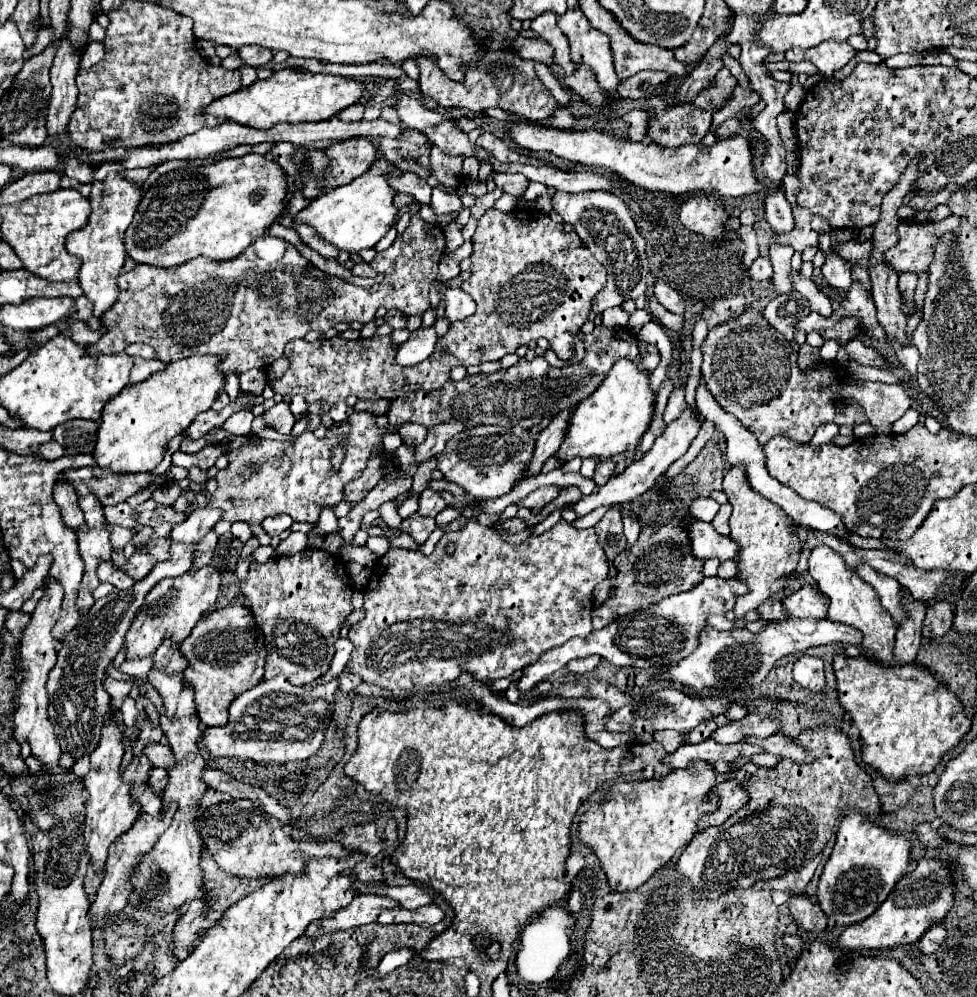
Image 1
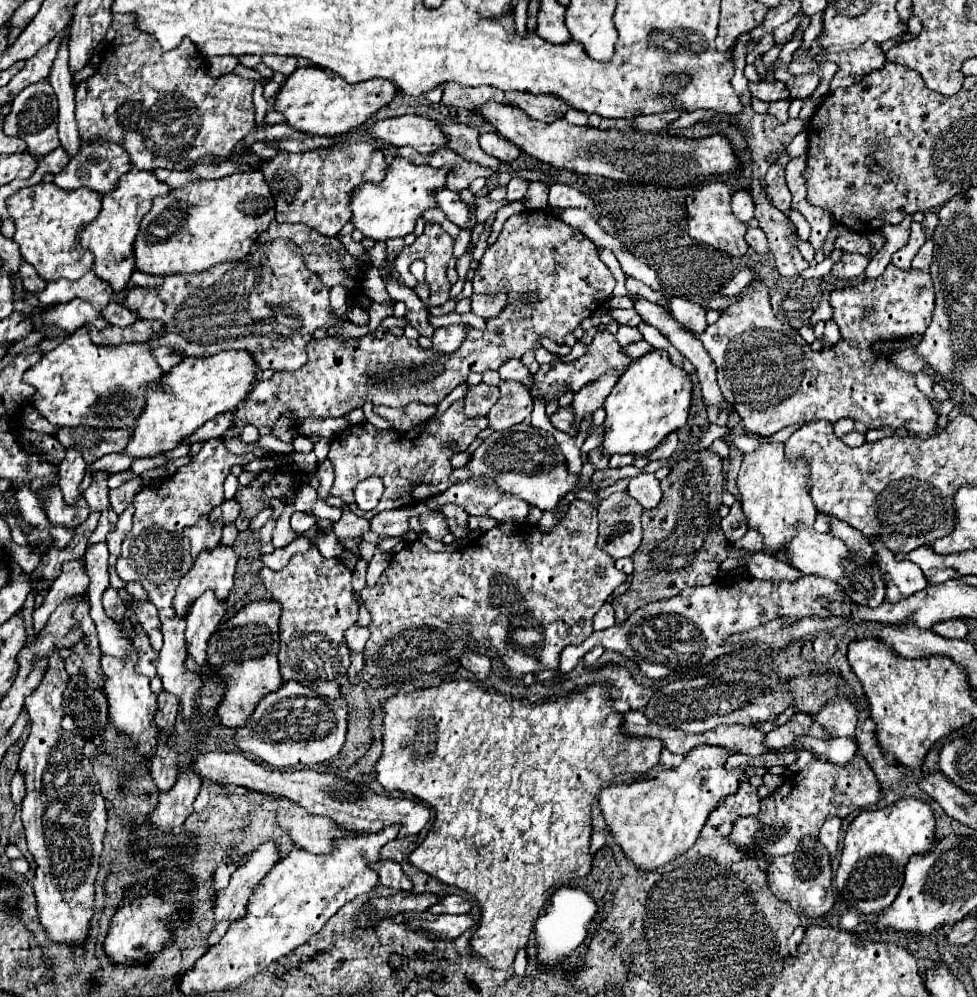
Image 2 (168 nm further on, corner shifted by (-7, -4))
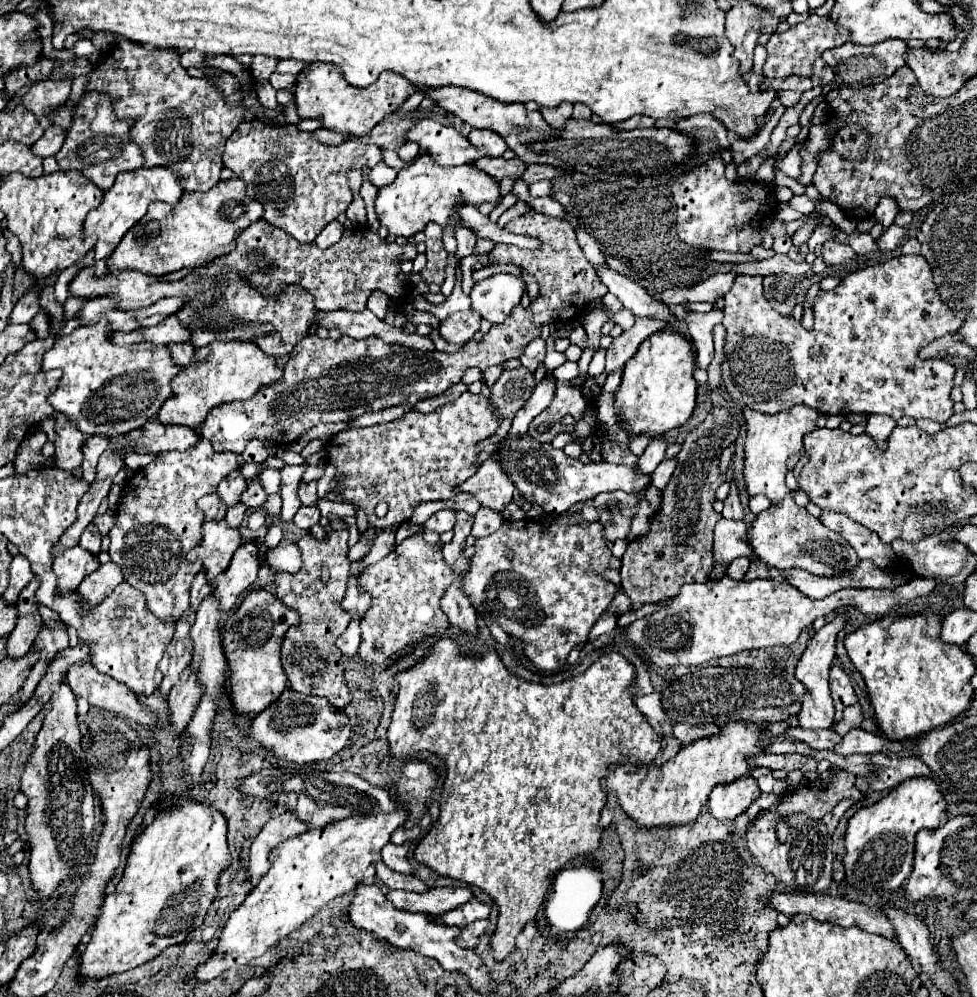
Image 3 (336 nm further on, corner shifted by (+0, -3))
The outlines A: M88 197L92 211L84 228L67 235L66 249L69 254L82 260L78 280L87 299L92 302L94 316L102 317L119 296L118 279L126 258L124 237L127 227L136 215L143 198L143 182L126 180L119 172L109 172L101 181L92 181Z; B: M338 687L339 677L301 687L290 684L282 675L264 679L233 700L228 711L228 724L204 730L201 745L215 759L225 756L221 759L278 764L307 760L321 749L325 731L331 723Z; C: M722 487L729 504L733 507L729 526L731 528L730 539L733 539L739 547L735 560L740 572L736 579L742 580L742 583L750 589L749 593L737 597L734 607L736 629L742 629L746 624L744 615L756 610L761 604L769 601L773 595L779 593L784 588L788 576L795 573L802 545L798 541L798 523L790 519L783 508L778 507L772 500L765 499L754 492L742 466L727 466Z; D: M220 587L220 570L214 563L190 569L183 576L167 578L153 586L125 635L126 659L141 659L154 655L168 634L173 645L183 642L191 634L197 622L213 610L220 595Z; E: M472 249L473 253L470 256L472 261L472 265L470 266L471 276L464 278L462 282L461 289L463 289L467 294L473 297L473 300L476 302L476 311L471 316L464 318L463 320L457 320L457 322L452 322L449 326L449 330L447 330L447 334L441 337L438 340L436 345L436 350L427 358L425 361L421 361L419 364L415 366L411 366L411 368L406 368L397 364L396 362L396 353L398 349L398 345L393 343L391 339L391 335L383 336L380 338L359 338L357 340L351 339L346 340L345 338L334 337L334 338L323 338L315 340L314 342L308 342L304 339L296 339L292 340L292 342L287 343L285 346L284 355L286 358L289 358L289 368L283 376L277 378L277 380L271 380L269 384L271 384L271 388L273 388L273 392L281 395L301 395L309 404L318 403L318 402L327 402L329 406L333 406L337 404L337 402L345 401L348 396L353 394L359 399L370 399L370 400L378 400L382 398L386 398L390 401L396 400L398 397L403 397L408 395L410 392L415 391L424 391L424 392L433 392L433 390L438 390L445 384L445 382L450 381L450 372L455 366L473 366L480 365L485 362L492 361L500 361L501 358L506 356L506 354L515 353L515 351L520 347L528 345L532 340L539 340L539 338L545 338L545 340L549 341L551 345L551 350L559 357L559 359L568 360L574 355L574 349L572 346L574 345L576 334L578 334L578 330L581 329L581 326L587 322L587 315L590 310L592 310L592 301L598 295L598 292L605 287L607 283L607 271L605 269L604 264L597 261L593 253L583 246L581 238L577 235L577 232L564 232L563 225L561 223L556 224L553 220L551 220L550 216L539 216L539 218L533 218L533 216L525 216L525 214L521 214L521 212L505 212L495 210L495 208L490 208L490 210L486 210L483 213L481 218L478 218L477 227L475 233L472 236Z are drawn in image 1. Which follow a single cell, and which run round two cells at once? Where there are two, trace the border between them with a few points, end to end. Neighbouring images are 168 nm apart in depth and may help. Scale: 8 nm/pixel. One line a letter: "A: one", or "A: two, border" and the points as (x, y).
A: one
B: one
C: one
D: one
E: one

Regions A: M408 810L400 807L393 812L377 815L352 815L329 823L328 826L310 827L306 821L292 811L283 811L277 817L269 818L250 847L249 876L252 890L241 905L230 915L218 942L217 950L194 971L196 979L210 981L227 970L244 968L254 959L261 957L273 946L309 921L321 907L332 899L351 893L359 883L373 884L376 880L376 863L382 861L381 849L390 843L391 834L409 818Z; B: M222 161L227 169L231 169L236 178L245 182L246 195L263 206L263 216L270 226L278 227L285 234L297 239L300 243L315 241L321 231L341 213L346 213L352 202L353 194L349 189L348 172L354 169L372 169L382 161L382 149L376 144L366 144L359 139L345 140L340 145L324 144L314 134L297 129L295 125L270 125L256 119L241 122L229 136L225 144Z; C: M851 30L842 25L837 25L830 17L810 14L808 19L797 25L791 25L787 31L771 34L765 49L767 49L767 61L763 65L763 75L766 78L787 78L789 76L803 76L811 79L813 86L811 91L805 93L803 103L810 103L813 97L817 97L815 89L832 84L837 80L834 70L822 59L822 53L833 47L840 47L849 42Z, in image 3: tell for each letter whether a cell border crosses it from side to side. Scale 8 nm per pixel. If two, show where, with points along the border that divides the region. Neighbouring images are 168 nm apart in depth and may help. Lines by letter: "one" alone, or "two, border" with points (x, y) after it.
A: two, border (310, 828), (285, 838), (271, 852), (269, 867), (264, 875), (253, 885)
B: one
C: one

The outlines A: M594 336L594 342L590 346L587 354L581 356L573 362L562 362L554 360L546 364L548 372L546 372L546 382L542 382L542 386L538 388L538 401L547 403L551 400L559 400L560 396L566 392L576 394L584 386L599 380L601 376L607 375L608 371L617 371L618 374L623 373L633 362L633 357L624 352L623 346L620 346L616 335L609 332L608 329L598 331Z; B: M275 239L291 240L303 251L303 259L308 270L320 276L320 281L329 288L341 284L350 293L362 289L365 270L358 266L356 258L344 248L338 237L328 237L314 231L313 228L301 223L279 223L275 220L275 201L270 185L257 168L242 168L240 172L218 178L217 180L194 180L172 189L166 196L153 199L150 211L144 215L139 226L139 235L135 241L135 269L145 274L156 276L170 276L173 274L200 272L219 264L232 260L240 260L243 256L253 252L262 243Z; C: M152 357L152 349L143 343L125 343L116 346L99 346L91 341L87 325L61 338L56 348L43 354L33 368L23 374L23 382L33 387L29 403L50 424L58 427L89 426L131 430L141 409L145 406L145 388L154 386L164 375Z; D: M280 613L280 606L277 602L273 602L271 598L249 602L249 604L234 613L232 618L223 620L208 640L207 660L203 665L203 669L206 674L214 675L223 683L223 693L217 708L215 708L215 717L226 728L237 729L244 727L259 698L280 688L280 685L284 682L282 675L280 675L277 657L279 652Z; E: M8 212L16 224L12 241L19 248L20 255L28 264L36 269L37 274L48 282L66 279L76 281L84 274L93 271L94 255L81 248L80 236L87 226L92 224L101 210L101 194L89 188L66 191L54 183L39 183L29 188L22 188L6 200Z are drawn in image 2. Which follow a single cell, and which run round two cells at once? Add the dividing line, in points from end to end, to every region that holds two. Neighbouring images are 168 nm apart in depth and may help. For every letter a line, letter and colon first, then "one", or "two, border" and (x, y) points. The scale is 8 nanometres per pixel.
A: one
B: two, border (274, 218), (258, 237), (258, 244)
C: one
D: one
E: one

